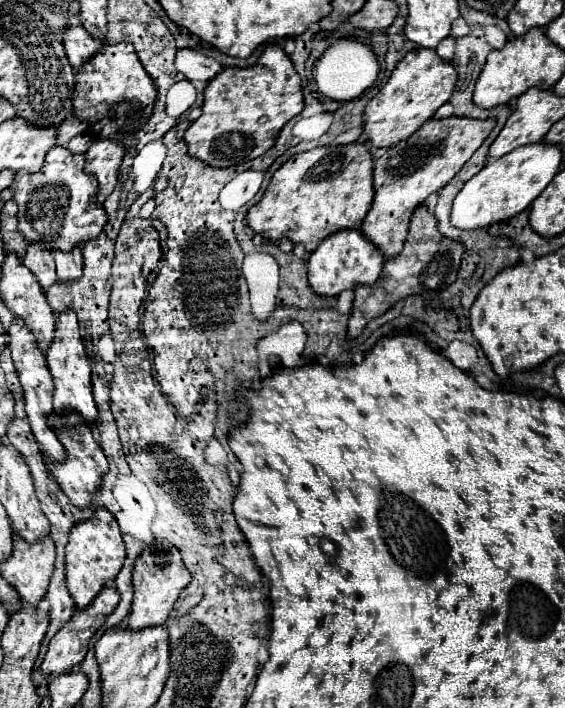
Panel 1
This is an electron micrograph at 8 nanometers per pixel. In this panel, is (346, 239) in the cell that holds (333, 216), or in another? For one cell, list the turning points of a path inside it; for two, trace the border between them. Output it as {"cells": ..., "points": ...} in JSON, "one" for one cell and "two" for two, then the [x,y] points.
{"cells":"two","points":[[319,243],[325,240],[325,238],[328,238],[331,234],[335,234],[335,232],[340,232],[341,230],[348,229],[360,229]]}

